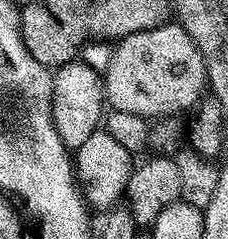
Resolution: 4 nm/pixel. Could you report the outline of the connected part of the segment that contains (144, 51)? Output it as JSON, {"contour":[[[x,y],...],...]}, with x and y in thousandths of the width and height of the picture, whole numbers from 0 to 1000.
{"contour":[[[763,84],[732,92],[724,109],[513,163],[456,276],[456,410],[478,456],[579,469],[645,502],[724,502],[750,485],[789,485],[807,460],[846,464],[886,423],[904,372],[895,251],[860,184],[842,184],[842,151],[825,151],[825,134],[807,134],[807,117]]]}

